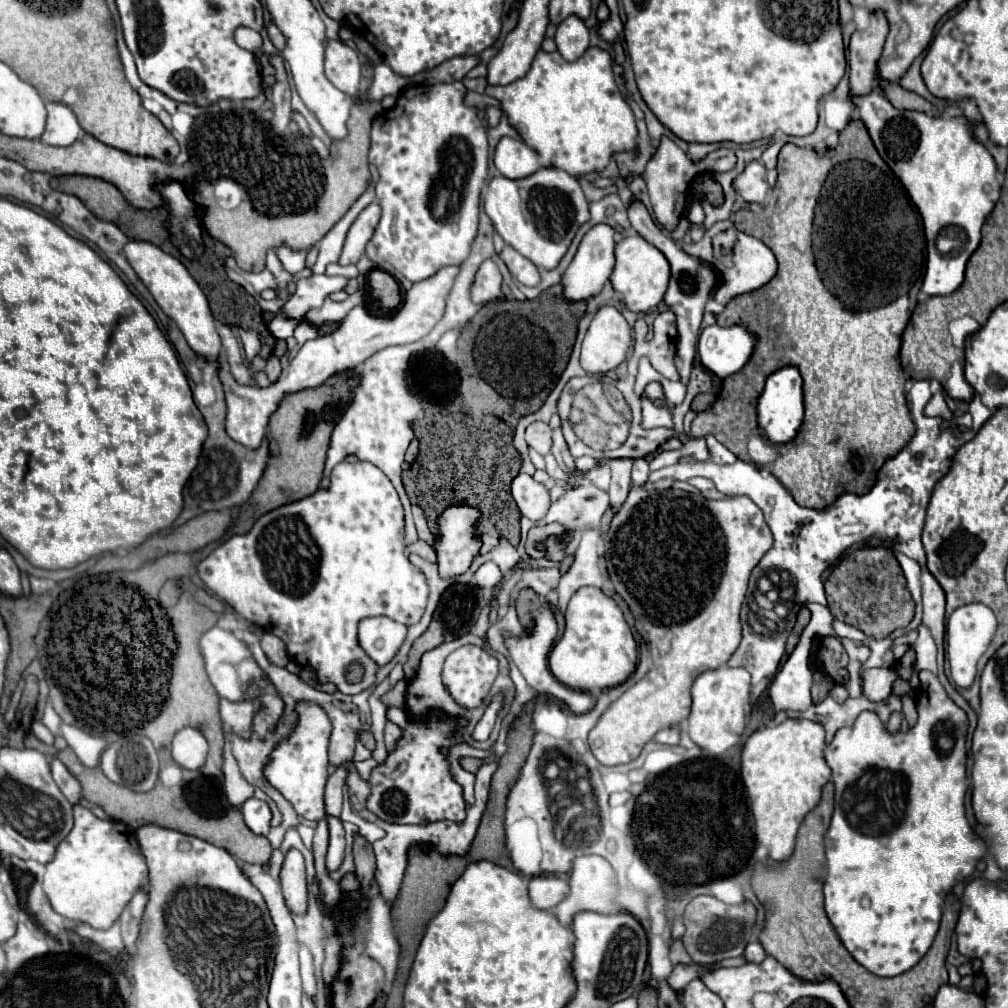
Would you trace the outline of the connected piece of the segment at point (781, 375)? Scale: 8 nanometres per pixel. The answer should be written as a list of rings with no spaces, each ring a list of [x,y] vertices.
[[[794,365],[782,367],[768,375],[758,397],[758,433],[770,443],[790,443],[796,439],[804,421],[804,389],[800,371]]]

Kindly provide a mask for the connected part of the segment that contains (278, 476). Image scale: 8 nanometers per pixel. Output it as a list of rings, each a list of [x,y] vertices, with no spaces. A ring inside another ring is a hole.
[[[352,369],[348,373],[330,377],[324,385],[316,389],[304,389],[300,393],[292,393],[284,397],[280,409],[270,417],[270,425],[268,425],[270,459],[264,469],[264,475],[258,481],[252,497],[248,499],[248,509],[246,507],[242,509],[244,521],[236,521],[228,533],[240,533],[242,529],[250,529],[250,523],[254,523],[264,513],[284,503],[294,503],[298,499],[304,499],[318,489],[324,471],[330,433],[334,429],[334,419],[336,417],[340,419],[344,409],[348,409],[352,401],[352,389],[356,387],[356,377],[358,377],[358,369]],[[294,447],[302,447],[302,455]]]

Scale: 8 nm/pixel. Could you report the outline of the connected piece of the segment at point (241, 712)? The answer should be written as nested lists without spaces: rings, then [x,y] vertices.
[[[220,701],[220,717],[222,723],[238,737],[248,739],[250,737],[250,719],[252,719],[254,705],[250,701],[242,703],[230,703],[230,701]]]

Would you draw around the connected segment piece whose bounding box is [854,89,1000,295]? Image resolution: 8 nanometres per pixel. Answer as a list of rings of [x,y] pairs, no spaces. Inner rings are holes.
[[[880,89],[864,97],[854,99],[858,107],[858,115],[864,121],[874,147],[878,149],[880,157],[888,163],[888,167],[902,179],[902,185],[910,193],[910,199],[918,207],[924,223],[926,233],[926,249],[928,249],[928,263],[926,263],[926,277],[922,291],[926,295],[946,295],[960,287],[960,279],[964,279],[964,269],[970,255],[976,251],[980,243],[980,231],[994,209],[996,201],[1000,199],[1000,185],[996,181],[996,163],[986,147],[974,141],[972,137],[972,123],[964,117],[942,119],[942,117],[928,117],[920,111],[900,111],[896,109]]]

